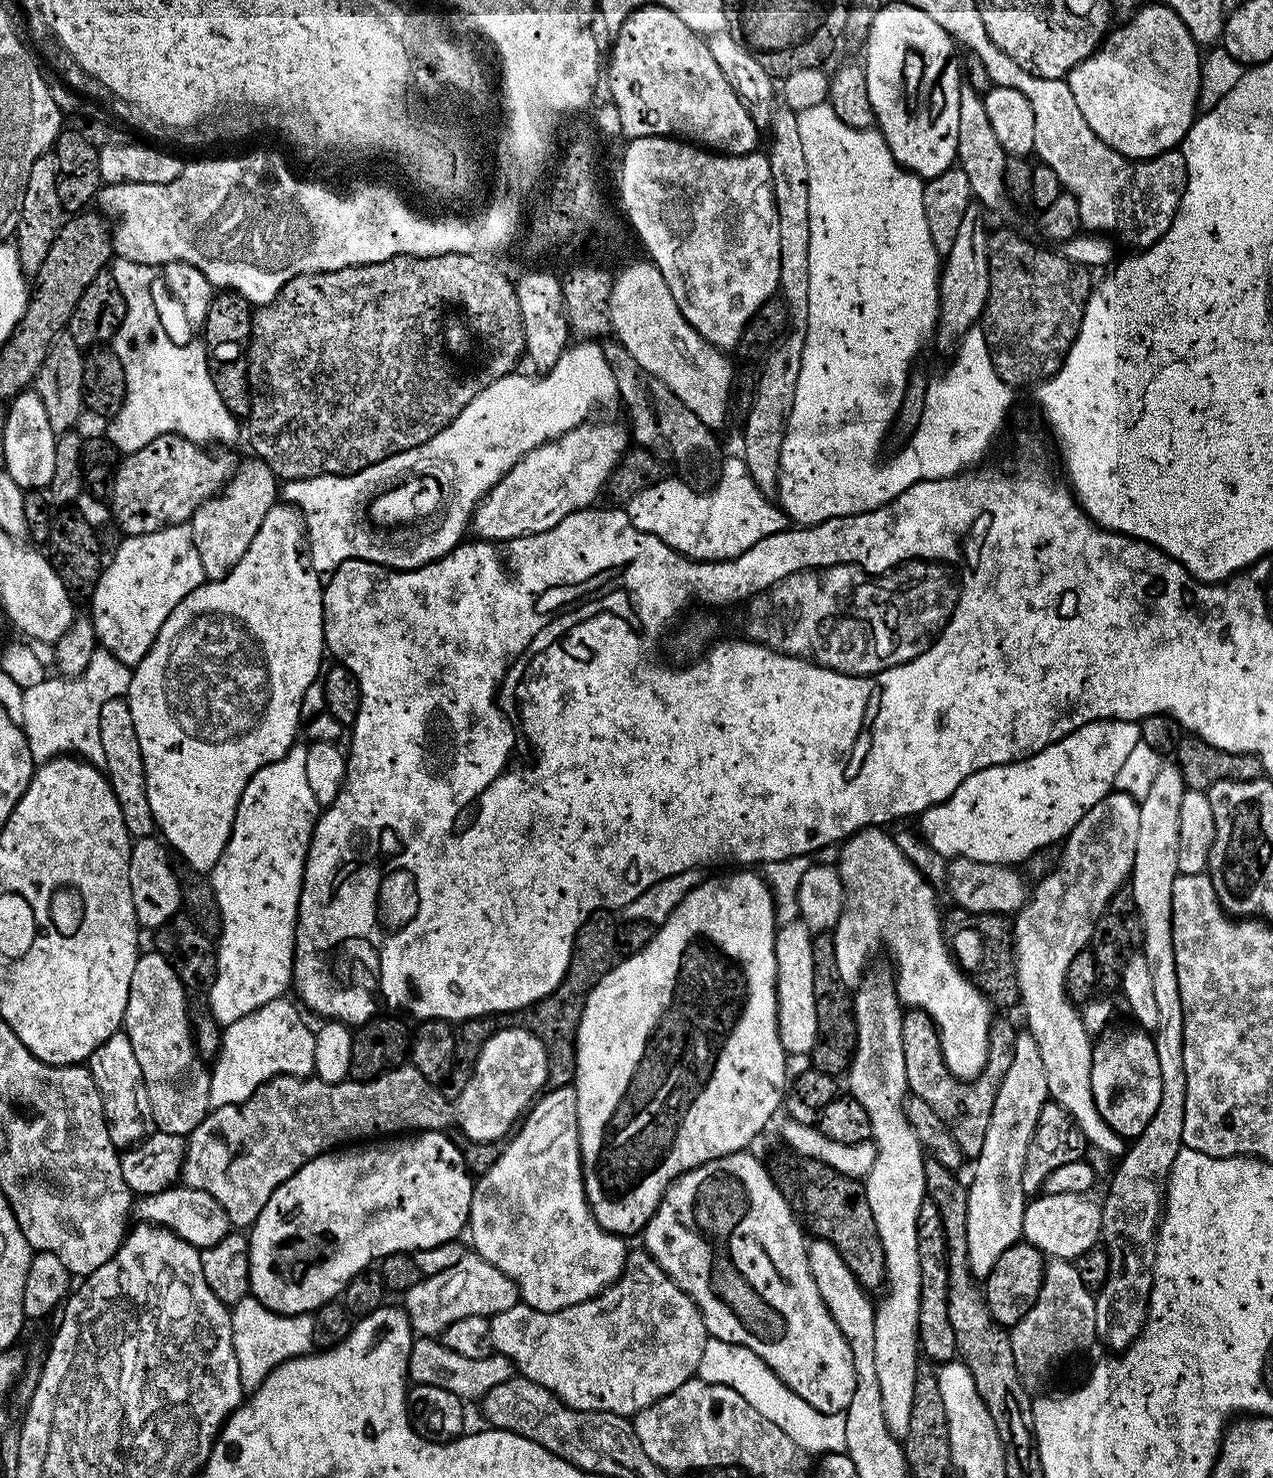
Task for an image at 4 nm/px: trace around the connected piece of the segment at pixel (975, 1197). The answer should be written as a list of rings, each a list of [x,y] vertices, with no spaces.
[[[1027,1030],[1017,1031],[1014,1058],[1010,1058],[1010,1067],[998,1086],[990,1114],[990,1126],[986,1126],[982,1150],[974,1158],[976,1169],[972,1172],[972,1181],[969,1179],[966,1184],[968,1261],[973,1276],[977,1278],[988,1277],[990,1270],[994,1270],[994,1262],[998,1262],[1007,1248],[1021,1239],[1026,1203],[1026,1193],[1022,1190],[1026,1150],[1038,1126],[1038,1114],[1042,1114],[1042,1106],[1049,1100],[1046,1069],[1042,1063],[1042,1054],[1038,1054],[1038,1042],[1034,1042]]]

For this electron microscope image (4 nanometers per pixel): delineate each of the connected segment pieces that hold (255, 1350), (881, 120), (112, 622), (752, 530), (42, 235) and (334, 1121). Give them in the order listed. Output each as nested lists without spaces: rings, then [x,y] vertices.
[[[249,1294],[231,1305],[232,1341],[234,1354],[238,1358],[238,1374],[246,1390],[255,1390],[279,1364],[295,1360],[298,1356],[307,1356],[313,1351],[312,1339],[317,1339],[314,1328],[314,1316],[283,1316],[280,1312],[271,1312],[266,1305],[258,1302]]]
[[[906,2],[900,4],[888,4],[885,8],[876,8],[872,25],[870,26],[870,34],[868,35],[868,43],[862,49],[862,63],[864,73],[866,74],[866,90],[870,94],[870,106],[874,113],[874,124],[879,132],[884,136],[884,140],[888,144],[889,150],[892,152],[893,158],[899,162],[907,171],[912,172],[921,180],[927,182],[935,178],[938,174],[942,174],[945,170],[953,167],[957,163],[956,151],[958,150],[958,98],[962,87],[961,81],[956,80],[952,76],[944,76],[944,71],[948,68],[948,63],[952,60],[952,48],[954,42],[948,35],[948,32],[942,30],[942,26],[938,26],[938,22],[934,22],[934,18],[930,18],[930,14],[926,14],[921,8],[910,6]]]
[[[175,524],[169,528],[159,528],[156,532],[142,534],[141,536],[124,536],[121,541],[121,544],[116,548],[116,553],[112,556],[112,561],[110,561],[109,564],[107,561],[101,578],[91,594],[90,603],[92,603],[92,613],[90,613],[90,619],[96,631],[96,639],[99,647],[105,648],[108,652],[112,652],[114,658],[118,658],[118,662],[122,662],[126,667],[135,669],[136,665],[144,661],[146,654],[153,651],[155,644],[152,643],[157,643],[160,631],[171,621],[168,619],[171,618],[172,611],[174,611],[200,583],[205,583],[206,577],[202,570],[202,558],[198,556],[198,546],[194,542],[194,534],[188,524]]]
[[[725,455],[722,460],[720,478],[711,490],[697,490],[691,484],[679,479],[661,478],[654,486],[642,490],[626,506],[629,524],[646,534],[654,534],[666,546],[670,546],[681,556],[687,556],[693,562],[719,562],[721,560],[736,560],[746,550],[750,550],[762,538],[770,538],[779,532],[787,532],[790,527],[790,517],[779,503],[768,501],[769,497],[761,492],[754,482],[750,470],[746,466],[743,455]]]
[[[55,151],[42,153],[30,170],[30,182],[26,182],[26,194],[22,198],[20,217],[14,237],[14,247],[20,259],[20,269],[25,277],[32,278],[42,266],[46,254],[50,254],[50,246],[54,238],[58,238],[60,227],[64,224],[66,213],[58,198],[58,180],[60,167]]]
[[[411,1066],[392,1068],[389,1072],[383,1072],[381,1076],[377,1076],[374,1080],[354,1080],[349,1078],[343,1080],[340,1084],[327,1084],[315,1078],[300,1079],[296,1076],[277,1074],[272,1080],[268,1080],[264,1084],[258,1086],[256,1093],[241,1104],[224,1105],[221,1109],[209,1111],[208,1116],[203,1122],[186,1137],[184,1167],[182,1169],[183,1183],[189,1188],[197,1188],[213,1196],[226,1210],[229,1225],[231,1225],[233,1229],[251,1229],[252,1223],[258,1218],[258,1214],[262,1214],[262,1206],[266,1206],[266,1202],[270,1202],[270,1194],[274,1194],[274,1190],[278,1190],[278,1186],[282,1186],[282,1182],[286,1182],[286,1178],[293,1176],[302,1165],[306,1162],[310,1162],[315,1156],[320,1156],[324,1152],[331,1152],[337,1146],[344,1146],[349,1142],[367,1141],[364,1140],[367,1136],[392,1138],[395,1137],[392,1136],[395,1132],[400,1132],[399,1134],[419,1134],[422,1132],[438,1132],[447,1129],[447,1124],[451,1125],[454,1120],[454,1104],[449,1097],[447,1100],[440,1091],[441,1089],[437,1087],[437,1085],[432,1084],[426,1078],[422,1078],[420,1071]]]

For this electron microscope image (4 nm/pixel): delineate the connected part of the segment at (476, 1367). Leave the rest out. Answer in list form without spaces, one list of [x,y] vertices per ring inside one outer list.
[[[416,1338],[412,1341],[412,1349],[408,1355],[408,1374],[412,1384],[440,1386],[442,1390],[450,1390],[450,1394],[458,1394],[465,1402],[479,1401],[494,1386],[502,1386],[502,1382],[513,1379],[514,1365],[505,1356],[493,1354],[486,1358],[466,1358],[450,1350],[436,1338]]]

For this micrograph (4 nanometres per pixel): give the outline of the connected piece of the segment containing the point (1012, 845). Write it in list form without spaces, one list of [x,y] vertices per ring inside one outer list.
[[[1095,720],[1092,724],[1082,726],[1066,738],[1046,746],[1038,754],[1027,756],[1024,760],[1016,760],[1012,764],[990,766],[986,770],[978,770],[978,774],[970,774],[948,800],[934,808],[927,808],[919,813],[919,831],[925,844],[930,845],[939,856],[945,858],[963,858],[977,860],[987,864],[1019,865],[1034,850],[1042,846],[1056,846],[1067,838],[1082,822],[1082,818],[1102,798],[1113,791],[1120,771],[1128,764],[1132,751],[1141,747],[1140,729],[1131,720]]]

